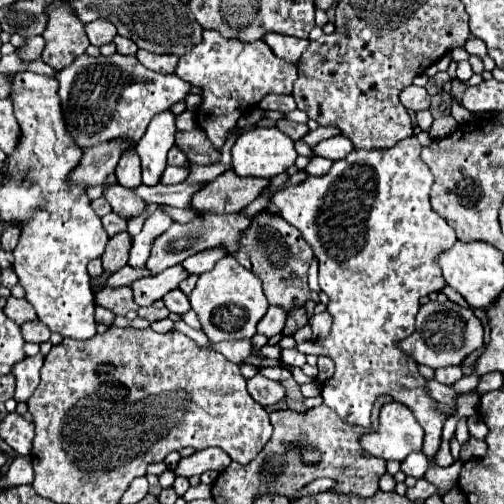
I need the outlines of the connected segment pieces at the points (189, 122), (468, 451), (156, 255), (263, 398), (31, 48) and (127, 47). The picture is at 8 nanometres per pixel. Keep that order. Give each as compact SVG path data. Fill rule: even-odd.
M184 111L182 115L178 115L176 127L178 127L178 131L190 131L190 129L196 129L196 117L194 117L194 113L192 113L192 111Z
M470 439L470 443L466 447L462 447L462 453L460 453L460 459L462 461L470 461L470 459L480 459L484 457L488 451L488 445L486 441L478 441L478 439Z
M206 213L206 215L200 215L196 221L192 221L188 225L172 223L172 227L154 241L146 267L150 269L152 275L158 275L164 269L182 263L186 257L196 255L198 251L204 251L204 249L210 249L210 247L220 247L220 245L226 247L228 255L232 255L234 249L238 247L240 231L246 229L246 225L250 225L250 217L244 217L240 213L232 213L232 215L210 215L210 213Z
M256 373L252 379L248 379L248 393L262 407L270 407L270 405L278 403L280 399L284 399L284 395L286 395L282 383L270 381L260 373Z
M34 35L34 37L28 37L22 47L16 49L16 55L20 57L20 61L30 63L30 61L42 59L42 51L44 51L44 39L40 35Z
M116 35L114 43L116 43L116 47L118 47L118 53L120 53L120 55L136 55L136 51L138 51L138 47L134 45L134 41L130 41L130 39L126 39L126 37Z

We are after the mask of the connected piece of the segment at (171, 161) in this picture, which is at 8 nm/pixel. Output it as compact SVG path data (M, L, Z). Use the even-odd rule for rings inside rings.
M172 147L170 153L168 153L168 165L174 165L174 167L190 167L190 159L186 157L186 153L182 153L182 149Z

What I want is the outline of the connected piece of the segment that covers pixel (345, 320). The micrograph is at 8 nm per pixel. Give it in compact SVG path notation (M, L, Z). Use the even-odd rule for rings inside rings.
M408 137L408 139L402 139L400 143L396 143L394 147L390 149L374 149L374 151L366 151L366 149L360 149L360 151L352 151L346 159L342 161L334 161L330 173L322 175L322 177L308 177L306 181L298 183L298 185L288 185L280 191L276 191L272 197L270 197L270 205L274 205L280 213L282 219L286 219L290 225L294 225L296 229L300 229L302 237L306 239L306 243L312 247L316 259L318 259L318 281L320 281L320 287L322 291L330 297L328 301L328 313L332 315L334 323L332 323L332 333L326 337L326 341L322 341L320 345L314 345L313 341L307 341L305 343L299 343L296 345L298 351L302 353L312 353L312 355L328 355L334 359L336 363L336 379L328 379L324 381L324 403L334 409L346 423L350 425L362 425L362 427L370 427L370 409L376 401L378 395L392 395L396 401L404 403L406 407L412 409L412 413L416 415L418 423L422 425L422 429L426 431L426 437L424 437L424 453L428 455L428 459L432 461L438 447L440 447L440 433L442 433L442 425L444 425L444 419L446 415L438 413L434 409L434 399L426 393L426 379L422 375L418 375L418 369L416 369L416 361L412 357L408 357L406 353L402 353L398 347L396 347L396 341L400 339L406 339L412 331L414 331L414 317L418 313L418 307L420 307L420 297L432 293L432 291L442 291L446 287L446 281L440 273L440 269L434 265L434 257L446 249L450 249L454 243L456 243L456 233L454 229L430 207L430 187L434 183L434 177L430 173L430 169L424 165L424 161L420 159L420 143L416 137Z

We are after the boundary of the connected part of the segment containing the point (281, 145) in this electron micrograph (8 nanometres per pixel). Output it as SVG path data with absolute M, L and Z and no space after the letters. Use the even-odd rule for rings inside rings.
M250 127L242 135L238 135L234 147L232 147L232 169L234 173L246 177L264 177L270 179L274 175L284 173L288 167L294 165L298 153L294 149L294 141L286 137L276 127Z

